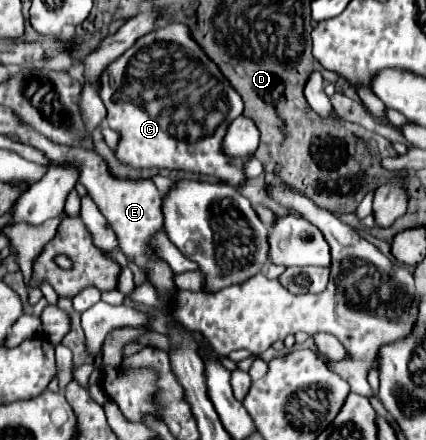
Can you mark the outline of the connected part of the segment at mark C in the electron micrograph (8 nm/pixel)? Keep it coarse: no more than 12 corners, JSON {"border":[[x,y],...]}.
{"border":[[186,26],[138,38],[100,98],[134,168],[236,188],[244,110]]}

